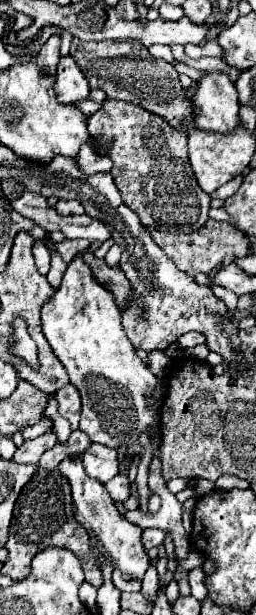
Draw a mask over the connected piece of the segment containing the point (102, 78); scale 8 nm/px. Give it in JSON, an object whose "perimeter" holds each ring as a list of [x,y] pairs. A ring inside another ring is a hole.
{"perimeter":[[[74,37],[70,47],[70,55],[76,59],[92,89],[104,89],[108,99],[138,103],[146,111],[166,117],[180,131],[192,127],[194,121],[190,119],[190,105],[186,103],[178,71],[162,59],[140,59],[140,53],[146,51],[138,41],[80,41]],[[182,121],[186,121],[186,127],[180,125]]]}

